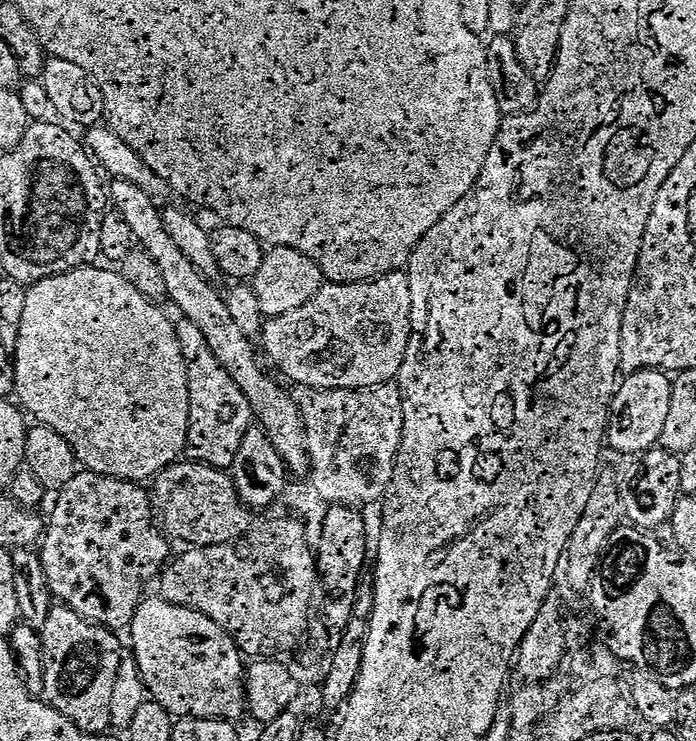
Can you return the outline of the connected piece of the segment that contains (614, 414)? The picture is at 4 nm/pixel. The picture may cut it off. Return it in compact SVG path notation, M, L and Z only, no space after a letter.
M645 370L625 375L617 387L616 396L608 413L607 447L612 447L614 451L621 452L624 456L637 455L636 457L657 447L670 415L672 385L673 381L666 372Z

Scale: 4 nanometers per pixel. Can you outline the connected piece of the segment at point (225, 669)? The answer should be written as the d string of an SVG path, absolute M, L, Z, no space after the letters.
M145 598L136 607L130 635L131 651L149 697L173 717L236 722L240 715L245 715L245 657L213 620L159 598Z

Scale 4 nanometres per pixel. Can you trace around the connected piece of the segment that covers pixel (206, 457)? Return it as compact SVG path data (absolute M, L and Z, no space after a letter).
M181 319L176 324L176 337L186 366L190 398L187 459L198 464L209 464L211 468L231 469L239 447L254 424L250 402L246 402L246 394L234 386L234 378L230 378L218 358L214 358L214 350L210 350L206 337L198 326L194 326L194 322Z

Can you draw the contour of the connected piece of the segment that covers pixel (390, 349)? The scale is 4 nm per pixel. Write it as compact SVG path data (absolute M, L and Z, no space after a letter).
M407 271L391 272L377 280L368 280L365 284L328 282L317 296L306 302L306 306L286 316L265 319L262 350L272 359L273 366L277 368L275 371L285 381L293 380L294 383L301 384L304 390L380 388L384 384L392 384L399 377L412 337L412 313Z

